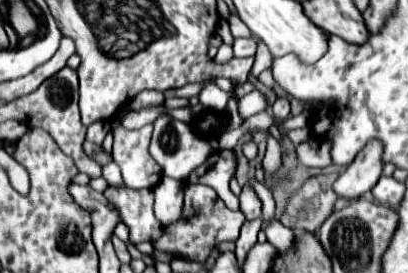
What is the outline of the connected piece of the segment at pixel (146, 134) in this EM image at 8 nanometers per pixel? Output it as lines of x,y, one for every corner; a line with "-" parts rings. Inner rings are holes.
146,124
138,130
126,130
124,126
114,130
112,156
122,168
124,184
130,188
154,188
162,178
160,166
148,152
150,136
152,124

